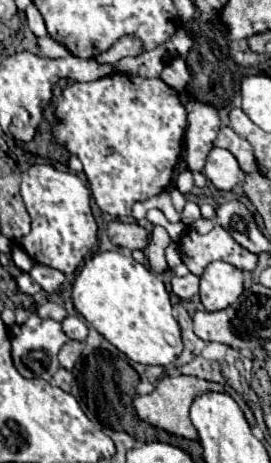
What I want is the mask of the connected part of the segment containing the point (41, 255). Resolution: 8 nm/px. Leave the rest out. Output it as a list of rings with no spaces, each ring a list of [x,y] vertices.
[[[33,165],[23,173],[21,197],[31,215],[31,231],[21,237],[17,245],[23,247],[35,263],[55,267],[73,277],[83,257],[97,243],[97,223],[89,207],[89,189],[75,173],[57,171],[51,165]]]

